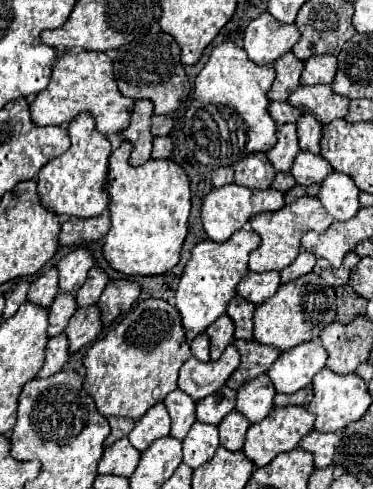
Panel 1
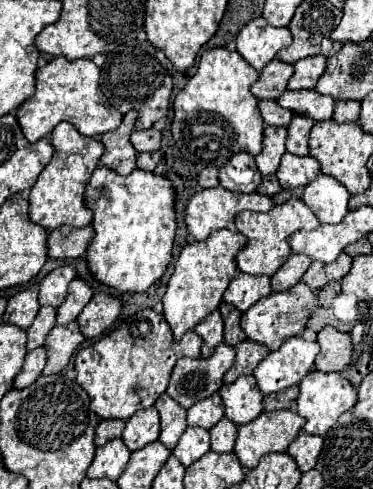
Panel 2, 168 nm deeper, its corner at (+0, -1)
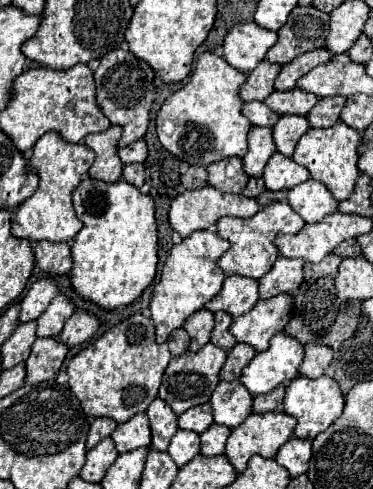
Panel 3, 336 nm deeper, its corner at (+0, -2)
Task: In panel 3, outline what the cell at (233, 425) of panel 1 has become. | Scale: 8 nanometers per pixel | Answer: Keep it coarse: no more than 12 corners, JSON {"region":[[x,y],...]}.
{"region":[[212,424],[200,436],[202,456],[224,454],[230,430]]}

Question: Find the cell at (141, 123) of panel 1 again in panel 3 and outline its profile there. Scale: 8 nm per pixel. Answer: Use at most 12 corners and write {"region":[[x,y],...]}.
{"region":[[110,126],[88,134],[84,144],[96,158],[90,178],[118,182],[122,164],[118,138],[122,128]]}

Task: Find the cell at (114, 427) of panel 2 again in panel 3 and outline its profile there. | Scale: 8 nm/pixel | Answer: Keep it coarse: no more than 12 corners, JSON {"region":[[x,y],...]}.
{"region":[[96,418],[90,424],[86,448],[94,448],[116,428],[112,418]]}

